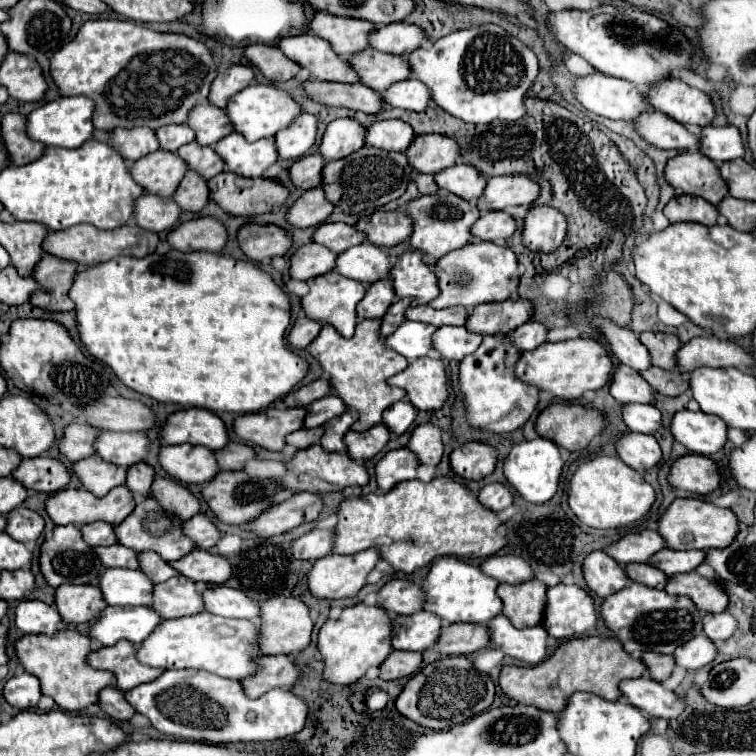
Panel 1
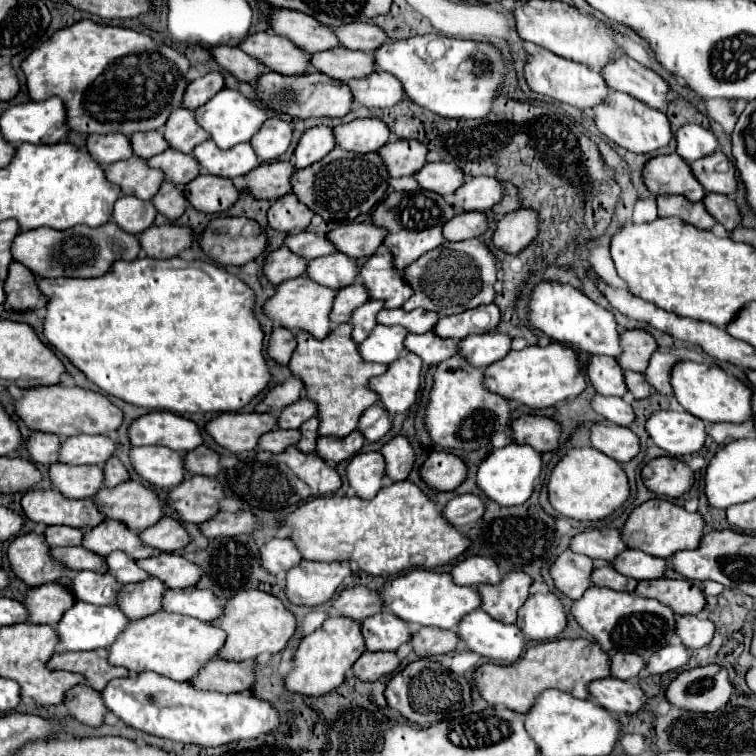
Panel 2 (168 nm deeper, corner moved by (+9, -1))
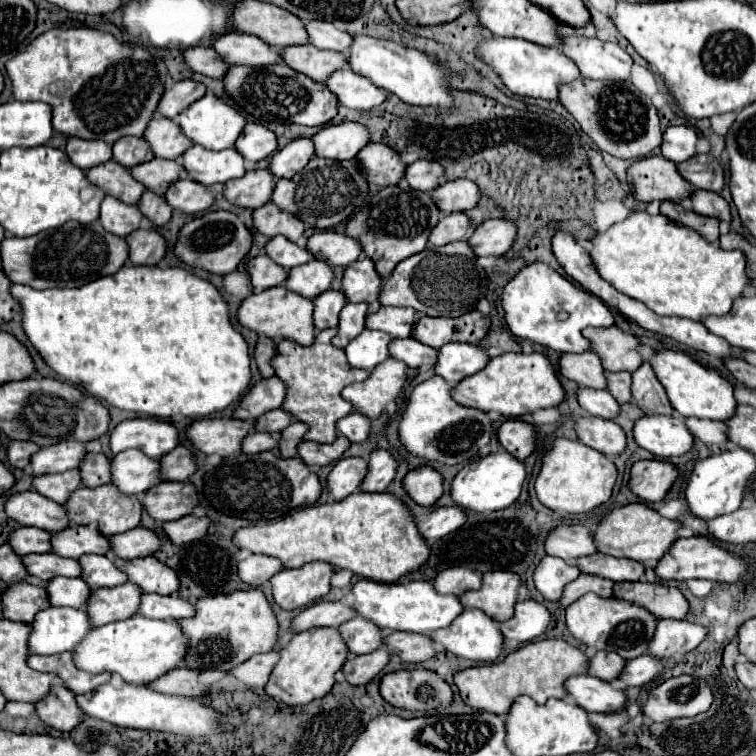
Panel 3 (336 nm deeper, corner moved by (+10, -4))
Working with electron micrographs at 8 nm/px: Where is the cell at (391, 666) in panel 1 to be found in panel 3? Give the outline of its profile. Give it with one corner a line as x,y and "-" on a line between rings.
377,649
369,655
355,655
343,665
343,675
349,685
367,685
383,671
389,659
391,655
385,649

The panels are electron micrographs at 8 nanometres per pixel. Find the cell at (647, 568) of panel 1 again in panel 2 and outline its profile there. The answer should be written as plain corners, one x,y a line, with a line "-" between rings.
612,566
596,568
594,574
592,574
592,582
596,586
606,586
606,588
612,588
612,590
618,590
618,592
634,592
634,588
638,584
634,578
618,574

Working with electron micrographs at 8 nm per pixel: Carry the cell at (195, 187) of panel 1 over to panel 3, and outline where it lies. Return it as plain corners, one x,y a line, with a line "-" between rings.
151,191
143,193
143,197
139,201
139,209
155,225
165,225
171,219
171,213
173,213
173,209
169,209
169,203
165,201
165,197
151,193

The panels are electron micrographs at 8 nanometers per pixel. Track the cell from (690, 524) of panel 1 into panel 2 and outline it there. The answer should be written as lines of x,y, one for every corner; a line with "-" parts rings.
652,498
638,508
634,508
622,528
622,540
626,540
628,548
638,548
656,558
668,558
676,550
692,550
700,544
704,534
704,518
698,512
686,512
682,506
672,504
664,498

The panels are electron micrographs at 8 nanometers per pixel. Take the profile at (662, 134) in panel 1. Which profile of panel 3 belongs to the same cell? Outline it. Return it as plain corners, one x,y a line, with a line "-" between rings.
573,81
573,85
563,85
559,89
559,101
563,107
577,119
581,129
597,143
597,147
619,159
643,159
651,155
661,145
661,123
657,117
657,109
653,103
631,83
615,83
615,81

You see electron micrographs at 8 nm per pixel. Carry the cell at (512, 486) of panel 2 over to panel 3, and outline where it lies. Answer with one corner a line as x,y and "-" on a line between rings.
497,451
497,453
491,453
487,457
467,463
451,483
451,497
459,507
471,509
471,511
507,509
519,499
525,477
527,477
527,471
525,471
523,461
519,461
507,451

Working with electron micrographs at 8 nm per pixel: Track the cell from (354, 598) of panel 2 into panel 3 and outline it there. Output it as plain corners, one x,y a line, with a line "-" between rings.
319,601
293,619
293,629
299,633
313,627
341,627
353,617
357,617
357,611
343,601

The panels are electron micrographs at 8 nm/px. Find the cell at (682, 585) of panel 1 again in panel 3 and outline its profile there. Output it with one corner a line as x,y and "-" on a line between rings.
617,583
617,599
641,605
659,619
685,619
689,613
683,593
663,583

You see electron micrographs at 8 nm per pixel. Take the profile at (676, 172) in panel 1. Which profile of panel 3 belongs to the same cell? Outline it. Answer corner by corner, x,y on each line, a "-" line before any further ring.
651,155
635,161
627,169
627,181
633,187
633,197
639,201
677,201
691,197
693,187
681,179
677,165
663,155

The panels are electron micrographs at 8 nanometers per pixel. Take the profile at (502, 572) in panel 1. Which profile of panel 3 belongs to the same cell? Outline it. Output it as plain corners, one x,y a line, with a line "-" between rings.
457,565
457,567
449,567
445,571
441,571
435,579
435,589
439,593
453,593
453,595
463,595
465,591
471,589
481,589
483,577
467,567
467,565

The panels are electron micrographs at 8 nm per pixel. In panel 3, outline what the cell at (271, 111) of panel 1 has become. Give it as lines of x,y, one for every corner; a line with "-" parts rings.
207,93
205,97
201,97
193,105
189,105
183,113
177,115
175,121
179,123
179,127
183,129
183,133
189,139
193,139
197,145
203,145
211,151
221,151
221,149
233,147
237,137
243,133
243,127
247,125
247,119
235,107
231,107
229,103
225,103
223,99
219,99
213,93

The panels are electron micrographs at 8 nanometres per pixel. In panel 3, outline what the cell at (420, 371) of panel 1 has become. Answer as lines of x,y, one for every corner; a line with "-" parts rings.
389,357
389,361
383,361
371,371
369,379
347,385
341,391
341,397
351,401
363,415
377,419
389,403
399,399
407,381
407,373
409,367
403,361

